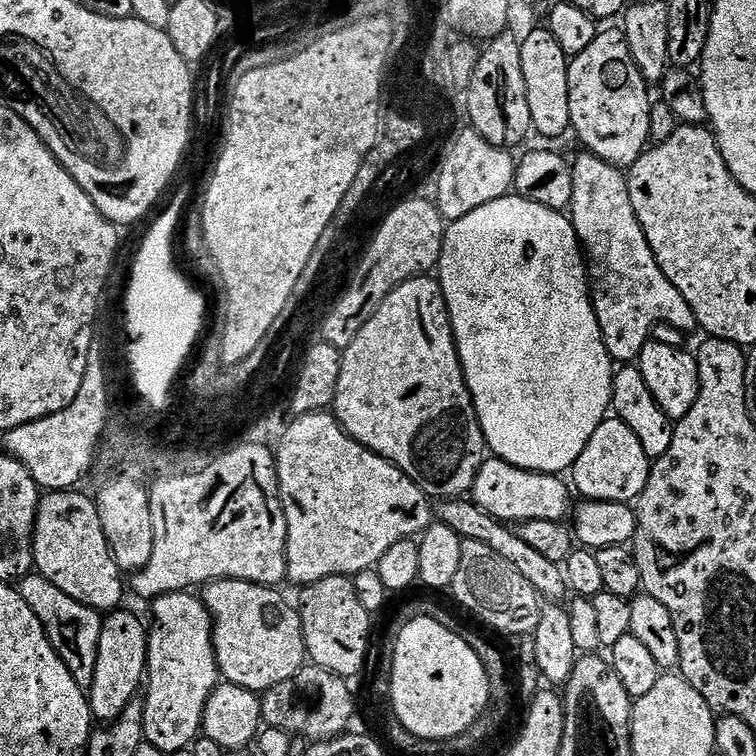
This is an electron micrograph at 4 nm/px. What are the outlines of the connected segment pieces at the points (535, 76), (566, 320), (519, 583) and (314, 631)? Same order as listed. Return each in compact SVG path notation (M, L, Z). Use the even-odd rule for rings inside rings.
M538 26L530 38L521 43L522 78L526 78L526 102L530 102L530 118L535 135L560 136L571 129L570 86L568 61L570 59L558 46L558 38L547 27Z
M509 194L494 202L486 202L486 206L478 206L466 218L451 221L444 234L444 249L438 265L440 289L444 291L446 306L452 323L452 333L456 339L456 349L462 362L464 377L472 395L472 401L478 414L478 422L482 426L484 443L493 457L510 462L519 468L529 468L532 472L551 472L564 474L576 463L578 454L590 442L594 430L609 415L612 406L612 378L614 361L606 350L606 342L602 338L602 330L598 326L596 311L588 286L588 265L581 249L580 240L571 219L563 212L555 212L546 206L538 206L538 202L530 202L526 198Z
M462 540L462 563L458 565L458 574L454 574L450 592L466 611L473 612L496 632L527 637L538 626L542 597L502 554L494 554L494 550L482 542Z
M346 576L322 578L322 582L314 582L303 589L298 603L300 621L306 642L306 656L315 667L332 672L336 676L353 678L364 668L364 659L368 656L368 635L372 632L373 617L358 602L358 590L354 590L351 579Z

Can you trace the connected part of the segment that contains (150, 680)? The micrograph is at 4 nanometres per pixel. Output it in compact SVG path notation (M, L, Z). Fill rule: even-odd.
M191 591L171 592L151 601L152 624L148 628L148 667L144 701L144 738L161 754L180 752L189 747L201 735L204 726L204 711L210 694L221 679L220 667L216 664L216 647L212 641L212 616L203 599Z

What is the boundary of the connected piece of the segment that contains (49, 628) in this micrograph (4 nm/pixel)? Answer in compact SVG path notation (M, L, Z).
M29 574L19 581L18 591L21 598L34 610L34 614L38 614L46 630L46 638L50 638L58 658L62 658L66 670L70 670L74 682L78 682L78 686L85 690L91 688L94 666L98 666L101 613L70 598L69 594L64 594L52 582L37 574Z

